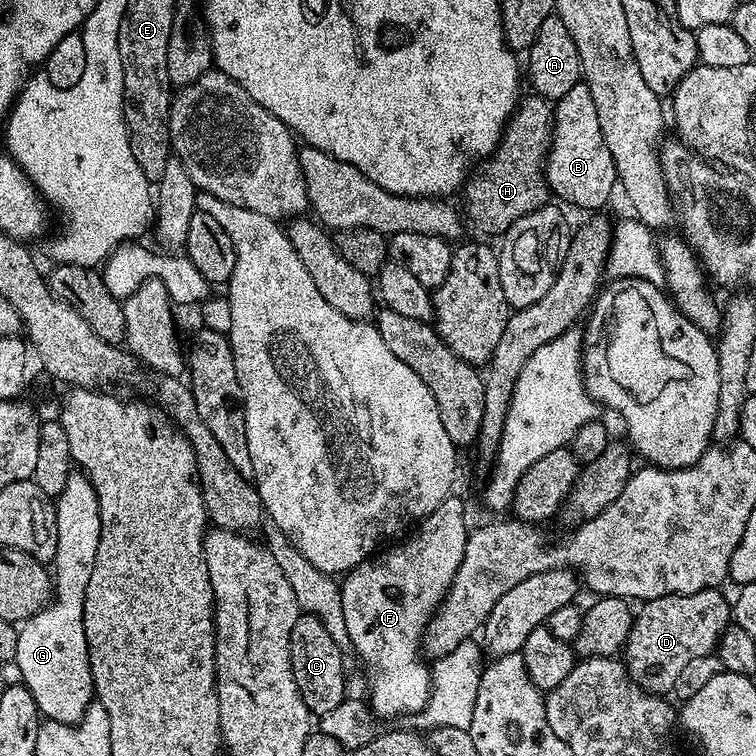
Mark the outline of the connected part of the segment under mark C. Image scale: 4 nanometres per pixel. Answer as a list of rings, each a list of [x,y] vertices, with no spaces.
[[[301,614],[290,630],[289,660],[292,663],[294,682],[298,694],[311,715],[321,718],[334,710],[346,698],[344,692],[344,662],[346,656],[330,638],[329,631],[316,616]]]

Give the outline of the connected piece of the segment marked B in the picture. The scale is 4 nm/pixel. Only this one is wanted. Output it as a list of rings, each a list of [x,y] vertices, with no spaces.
[[[575,84],[561,100],[555,101],[552,118],[552,138],[544,162],[544,178],[553,197],[561,196],[576,208],[600,210],[617,187],[614,158],[606,150],[606,138],[602,138],[602,126],[598,126],[598,109],[594,107],[594,94],[588,85]]]

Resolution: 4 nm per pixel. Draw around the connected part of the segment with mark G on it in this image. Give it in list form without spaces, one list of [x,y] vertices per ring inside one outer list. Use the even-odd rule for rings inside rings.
[[[78,470],[68,477],[62,494],[56,497],[54,503],[58,544],[52,561],[53,595],[44,608],[21,623],[14,666],[21,674],[21,681],[34,695],[41,715],[45,719],[74,726],[83,719],[95,697],[84,610],[86,589],[101,538],[101,512],[91,480]]]

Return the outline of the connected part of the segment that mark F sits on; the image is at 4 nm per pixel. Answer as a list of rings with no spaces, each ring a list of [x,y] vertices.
[[[450,494],[430,515],[419,521],[414,531],[416,532],[408,540],[396,545],[390,552],[371,557],[358,567],[352,568],[341,583],[342,610],[347,634],[352,640],[355,655],[360,656],[368,668],[371,692],[368,704],[379,719],[406,714],[417,715],[429,700],[431,669],[420,653],[423,632],[435,615],[436,609],[443,603],[453,576],[461,564],[470,531],[469,525],[466,526],[463,502],[456,494]]]

